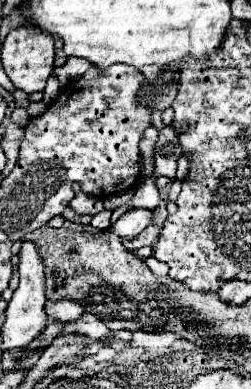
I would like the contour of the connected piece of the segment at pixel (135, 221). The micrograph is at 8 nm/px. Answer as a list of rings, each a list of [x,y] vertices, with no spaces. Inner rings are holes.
[[[129,209],[115,223],[111,223],[109,231],[119,239],[135,239],[151,223],[151,219],[153,213],[149,209]]]

